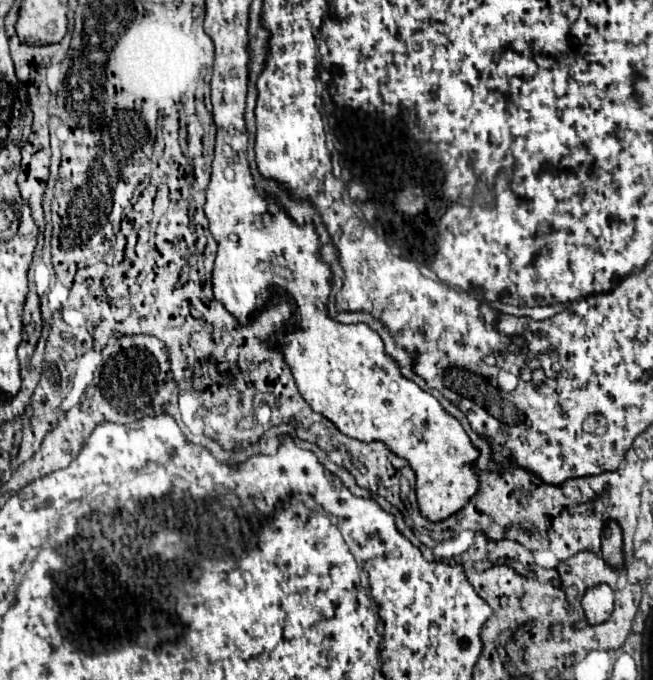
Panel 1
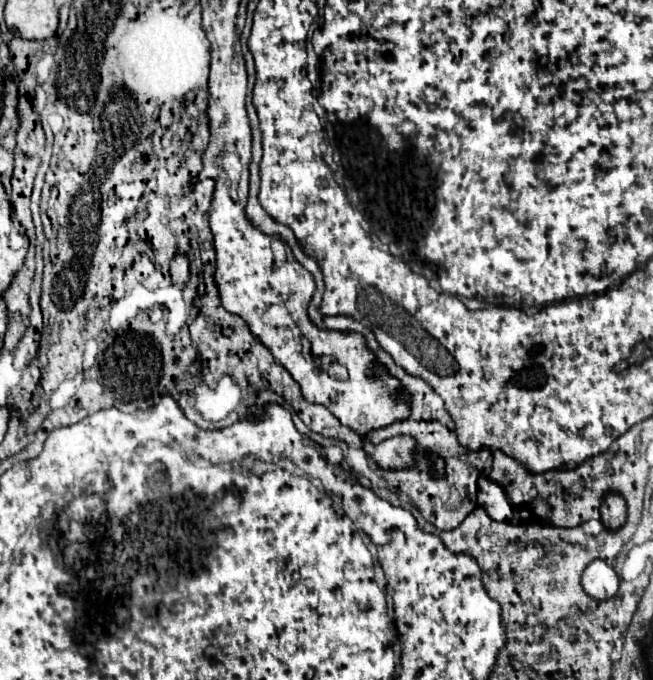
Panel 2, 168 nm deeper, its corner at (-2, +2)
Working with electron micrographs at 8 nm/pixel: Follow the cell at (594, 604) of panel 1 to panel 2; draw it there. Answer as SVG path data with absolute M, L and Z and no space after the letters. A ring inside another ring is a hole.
M594 560L582 574L582 588L590 598L600 602L604 598L614 598L618 592L618 574L610 564Z

